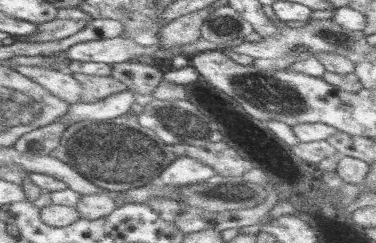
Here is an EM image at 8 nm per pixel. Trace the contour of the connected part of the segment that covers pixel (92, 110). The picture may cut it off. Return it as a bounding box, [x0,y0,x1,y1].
[59,89,135,126]

